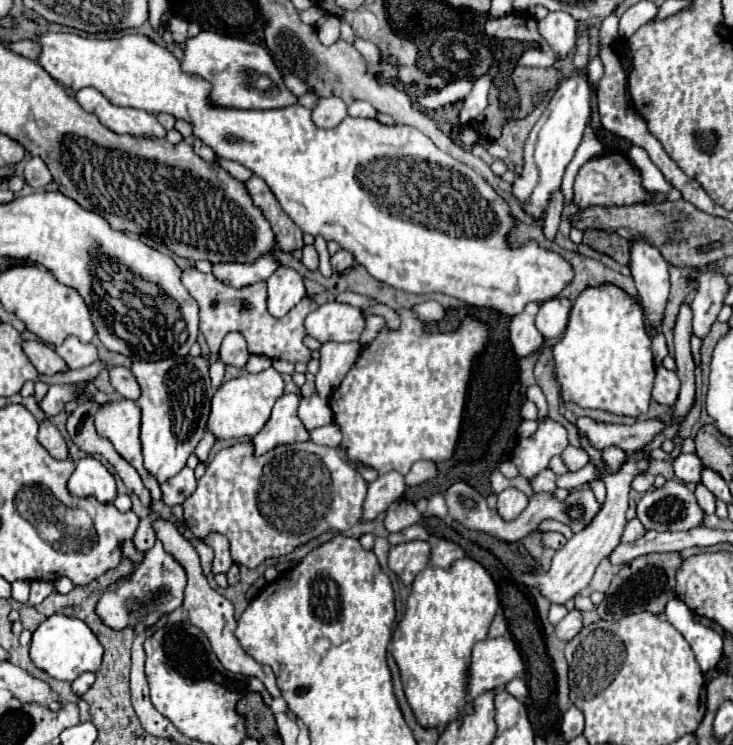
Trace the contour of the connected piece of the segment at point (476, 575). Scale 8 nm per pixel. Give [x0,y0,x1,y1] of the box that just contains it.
[391,558,499,726]

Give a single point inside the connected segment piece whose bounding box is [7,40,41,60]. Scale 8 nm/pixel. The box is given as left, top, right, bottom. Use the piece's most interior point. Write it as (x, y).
(31, 51)

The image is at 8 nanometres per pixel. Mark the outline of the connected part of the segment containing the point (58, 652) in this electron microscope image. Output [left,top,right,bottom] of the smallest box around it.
[31,614,103,682]

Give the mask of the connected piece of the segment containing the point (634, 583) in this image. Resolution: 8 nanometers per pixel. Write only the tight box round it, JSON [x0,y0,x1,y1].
[597,554,679,620]

